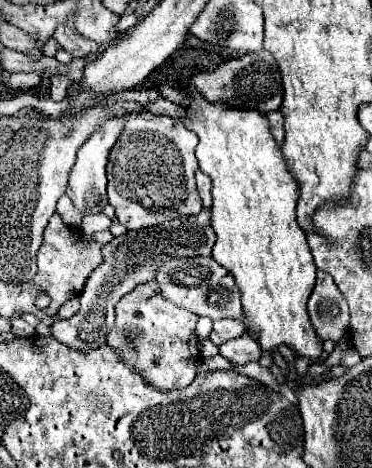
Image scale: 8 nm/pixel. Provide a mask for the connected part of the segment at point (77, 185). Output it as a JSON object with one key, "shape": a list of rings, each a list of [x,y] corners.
{"shape":[[[115,116],[105,120],[91,136],[89,140],[79,148],[77,152],[77,162],[69,172],[69,186],[67,186],[67,196],[71,198],[71,202],[85,214],[89,212],[101,212],[101,208],[107,204],[107,178],[105,178],[105,166],[109,160],[109,152],[115,146],[115,140],[119,138],[119,132],[123,132],[123,120],[125,116]]]}

